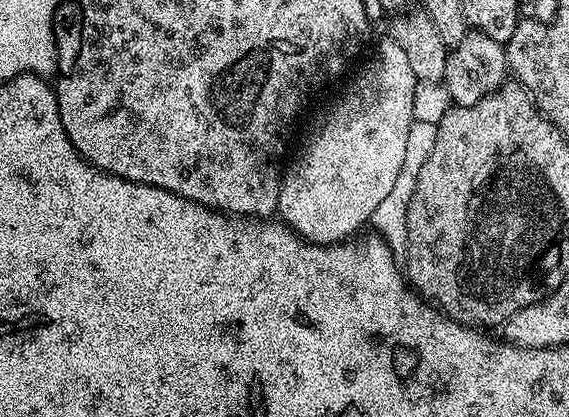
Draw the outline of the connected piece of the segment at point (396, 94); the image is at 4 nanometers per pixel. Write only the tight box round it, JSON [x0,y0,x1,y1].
[277,39,419,245]

